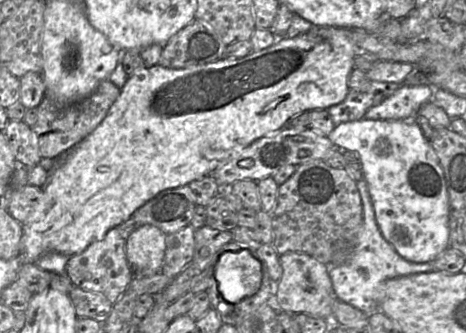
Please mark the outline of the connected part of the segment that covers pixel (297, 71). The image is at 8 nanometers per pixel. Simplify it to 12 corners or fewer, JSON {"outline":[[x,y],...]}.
{"outline":[[318,35],[134,70],[59,157],[19,263],[78,254],[160,192],[343,102]]}

